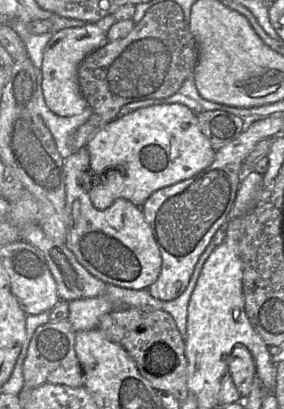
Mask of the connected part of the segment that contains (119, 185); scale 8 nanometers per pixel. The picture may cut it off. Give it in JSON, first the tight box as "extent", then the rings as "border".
{"extent":[85,103,216,210],"border":[[[179,103],[153,105],[118,116],[85,147],[97,178],[90,199],[98,210],[107,209],[119,198],[141,208],[155,191],[189,179],[211,165],[216,152],[201,131],[197,114]]]}

